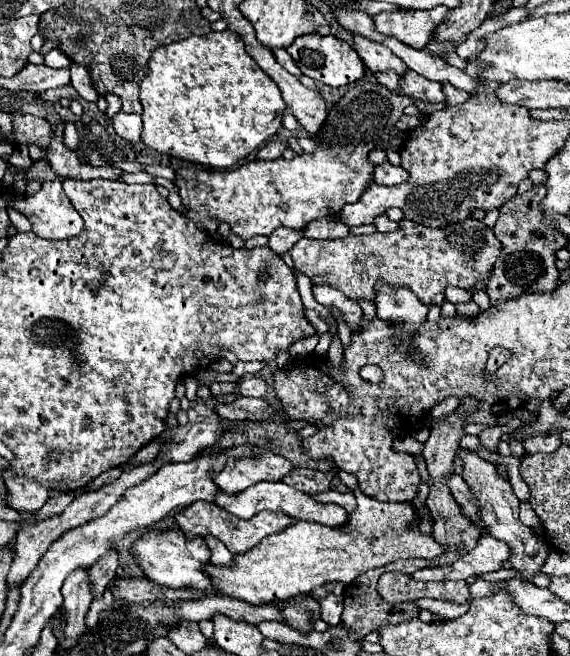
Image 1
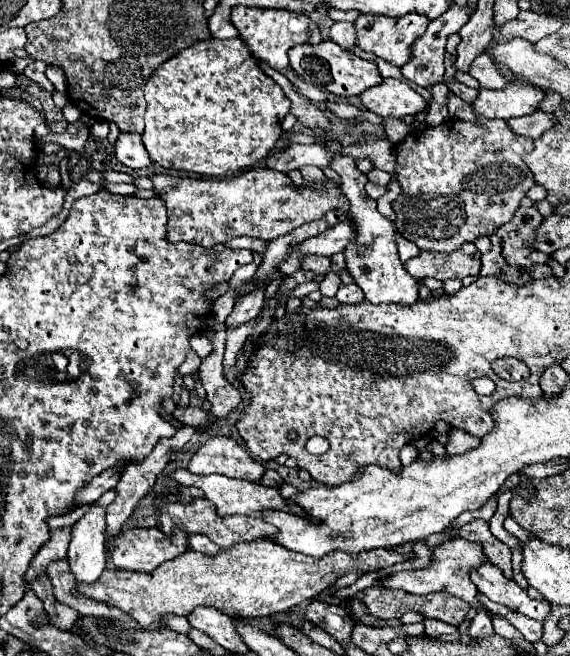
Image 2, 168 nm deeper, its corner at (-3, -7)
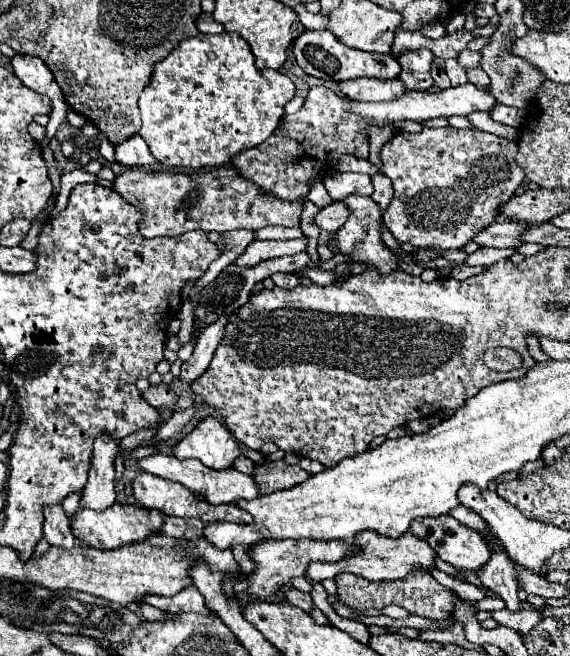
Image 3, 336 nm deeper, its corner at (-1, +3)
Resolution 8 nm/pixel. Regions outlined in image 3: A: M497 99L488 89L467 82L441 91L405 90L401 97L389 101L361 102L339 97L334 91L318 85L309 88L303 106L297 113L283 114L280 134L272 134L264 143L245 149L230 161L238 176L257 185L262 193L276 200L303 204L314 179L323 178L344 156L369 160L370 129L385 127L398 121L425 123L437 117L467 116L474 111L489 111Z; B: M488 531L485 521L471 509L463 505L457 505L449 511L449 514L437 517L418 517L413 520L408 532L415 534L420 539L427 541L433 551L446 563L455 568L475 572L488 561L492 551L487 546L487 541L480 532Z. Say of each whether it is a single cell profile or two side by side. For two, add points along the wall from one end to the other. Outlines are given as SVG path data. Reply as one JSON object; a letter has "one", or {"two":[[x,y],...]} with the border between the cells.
{"A":"one","B":{"two":[[447,514],[463,523],[479,532]]}}

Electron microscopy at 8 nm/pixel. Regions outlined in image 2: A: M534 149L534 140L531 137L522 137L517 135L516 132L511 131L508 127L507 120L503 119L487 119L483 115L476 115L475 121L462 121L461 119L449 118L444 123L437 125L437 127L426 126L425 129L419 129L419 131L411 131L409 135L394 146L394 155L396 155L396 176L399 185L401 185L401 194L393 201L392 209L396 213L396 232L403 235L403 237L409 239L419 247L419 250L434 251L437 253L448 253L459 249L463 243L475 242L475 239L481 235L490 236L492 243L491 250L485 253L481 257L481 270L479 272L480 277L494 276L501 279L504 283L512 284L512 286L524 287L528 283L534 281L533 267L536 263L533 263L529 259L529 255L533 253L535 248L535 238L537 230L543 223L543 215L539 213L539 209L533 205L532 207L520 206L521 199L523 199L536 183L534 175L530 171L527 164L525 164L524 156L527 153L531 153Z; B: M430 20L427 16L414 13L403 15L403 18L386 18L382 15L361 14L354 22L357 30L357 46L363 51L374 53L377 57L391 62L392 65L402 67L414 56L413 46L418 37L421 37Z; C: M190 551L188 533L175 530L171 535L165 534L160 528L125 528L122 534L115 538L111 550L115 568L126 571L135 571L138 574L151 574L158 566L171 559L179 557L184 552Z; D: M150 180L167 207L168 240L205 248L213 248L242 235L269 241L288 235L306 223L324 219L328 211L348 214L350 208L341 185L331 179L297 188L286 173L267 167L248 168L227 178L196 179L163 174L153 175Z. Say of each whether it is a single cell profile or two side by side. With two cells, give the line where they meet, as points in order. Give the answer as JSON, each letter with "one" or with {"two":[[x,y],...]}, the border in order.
{"A":{"two":[[520,206],[506,222],[489,235]]},"B":"one","C":"one","D":"one"}

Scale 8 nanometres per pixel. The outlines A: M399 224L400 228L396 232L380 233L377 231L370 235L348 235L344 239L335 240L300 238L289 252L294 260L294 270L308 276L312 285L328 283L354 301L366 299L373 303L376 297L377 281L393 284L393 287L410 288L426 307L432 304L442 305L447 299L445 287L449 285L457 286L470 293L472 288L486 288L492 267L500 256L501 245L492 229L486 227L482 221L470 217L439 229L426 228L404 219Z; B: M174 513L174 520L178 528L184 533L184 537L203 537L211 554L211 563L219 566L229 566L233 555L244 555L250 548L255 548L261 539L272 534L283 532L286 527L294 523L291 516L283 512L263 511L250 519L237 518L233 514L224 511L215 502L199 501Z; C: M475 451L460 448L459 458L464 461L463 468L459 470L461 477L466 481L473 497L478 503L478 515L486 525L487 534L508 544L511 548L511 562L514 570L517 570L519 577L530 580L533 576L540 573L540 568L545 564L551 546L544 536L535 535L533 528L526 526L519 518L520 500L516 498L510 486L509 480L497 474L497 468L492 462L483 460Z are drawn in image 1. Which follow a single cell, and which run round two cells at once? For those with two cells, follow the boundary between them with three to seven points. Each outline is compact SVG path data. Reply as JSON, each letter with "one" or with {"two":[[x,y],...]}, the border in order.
{"A":"one","B":{"two":[[202,536],[207,534],[213,535],[233,554]]},"C":"one"}

